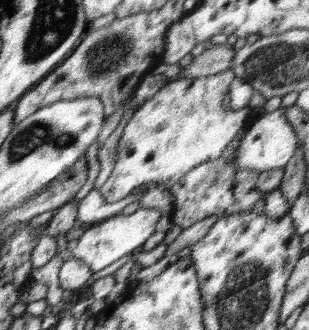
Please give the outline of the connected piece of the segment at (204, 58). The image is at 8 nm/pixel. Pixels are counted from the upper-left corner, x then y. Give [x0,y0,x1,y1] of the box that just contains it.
[176,44,235,80]

